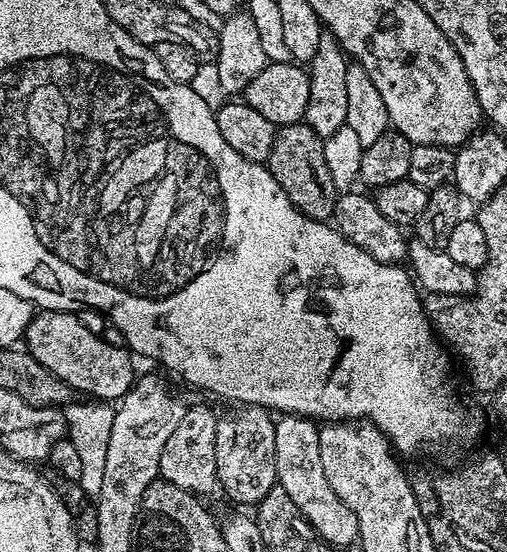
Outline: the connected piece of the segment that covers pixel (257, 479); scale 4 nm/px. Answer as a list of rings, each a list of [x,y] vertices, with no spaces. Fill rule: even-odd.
[[[243,405],[230,417],[222,416],[215,431],[215,467],[218,486],[233,501],[256,507],[267,491],[278,488],[275,471],[275,421],[261,405]]]

